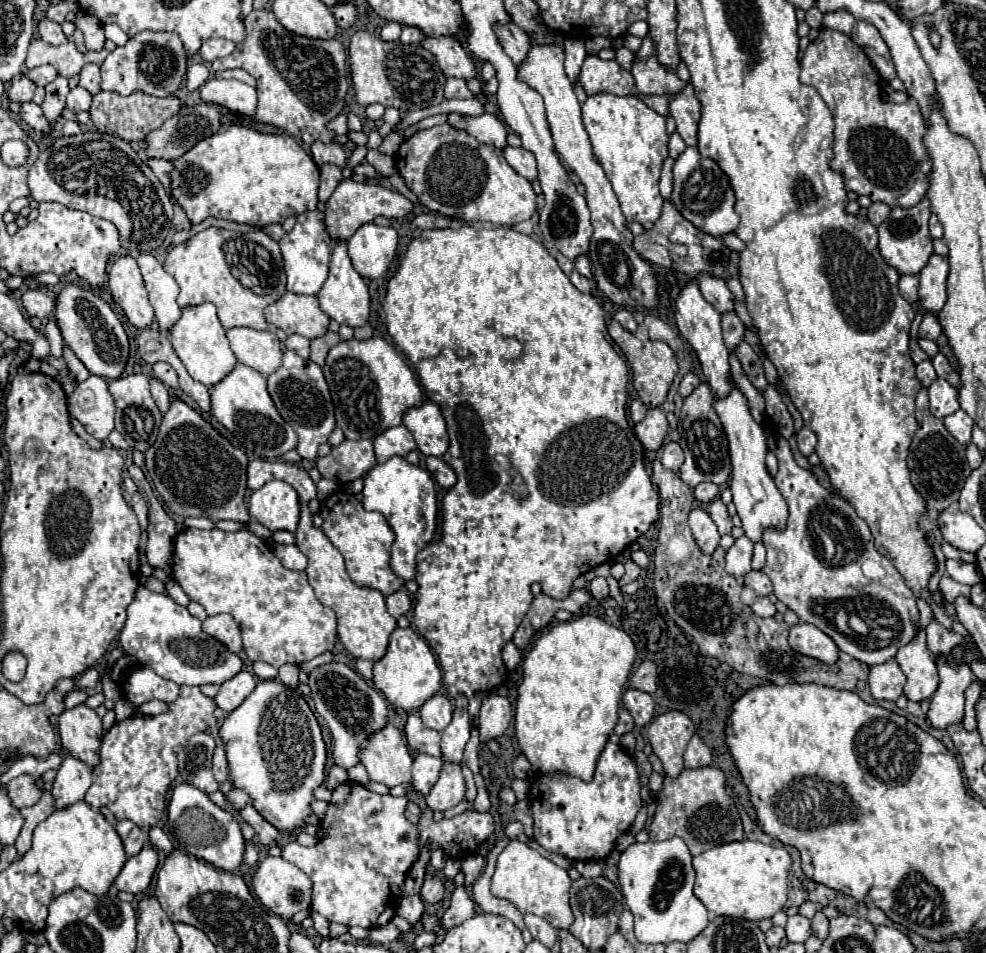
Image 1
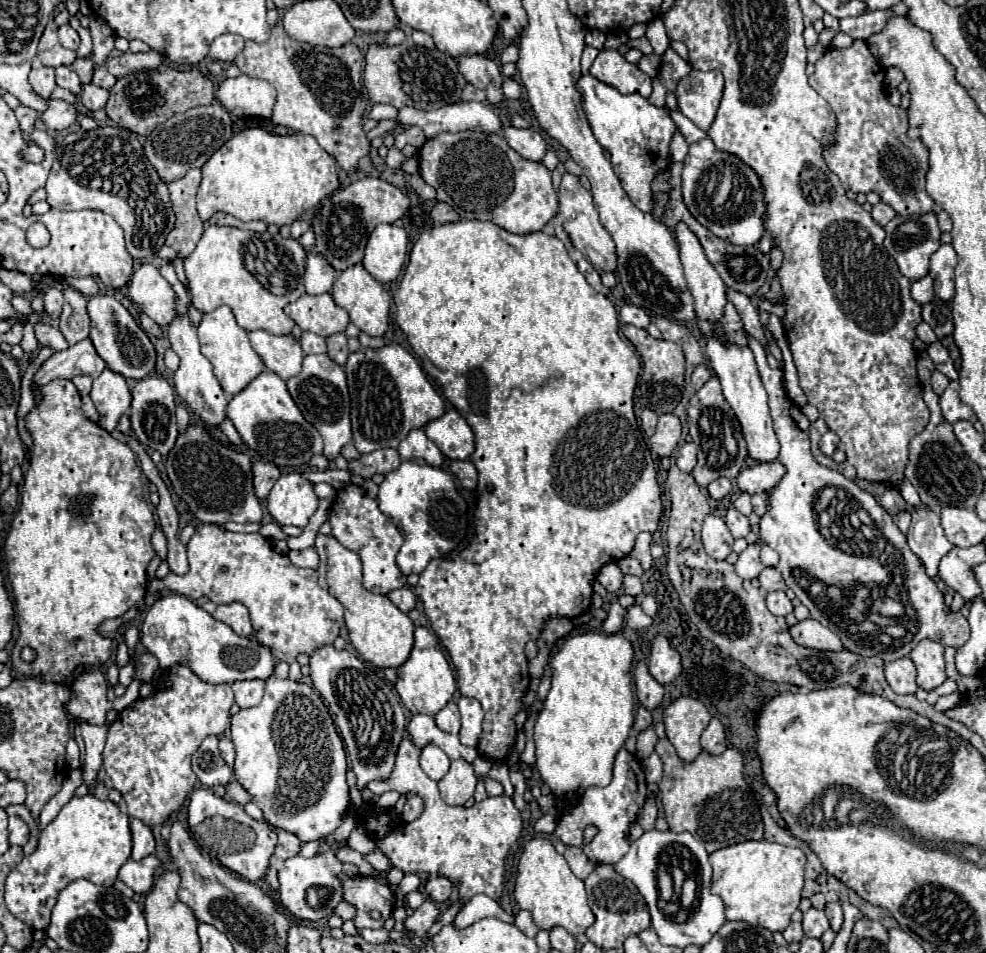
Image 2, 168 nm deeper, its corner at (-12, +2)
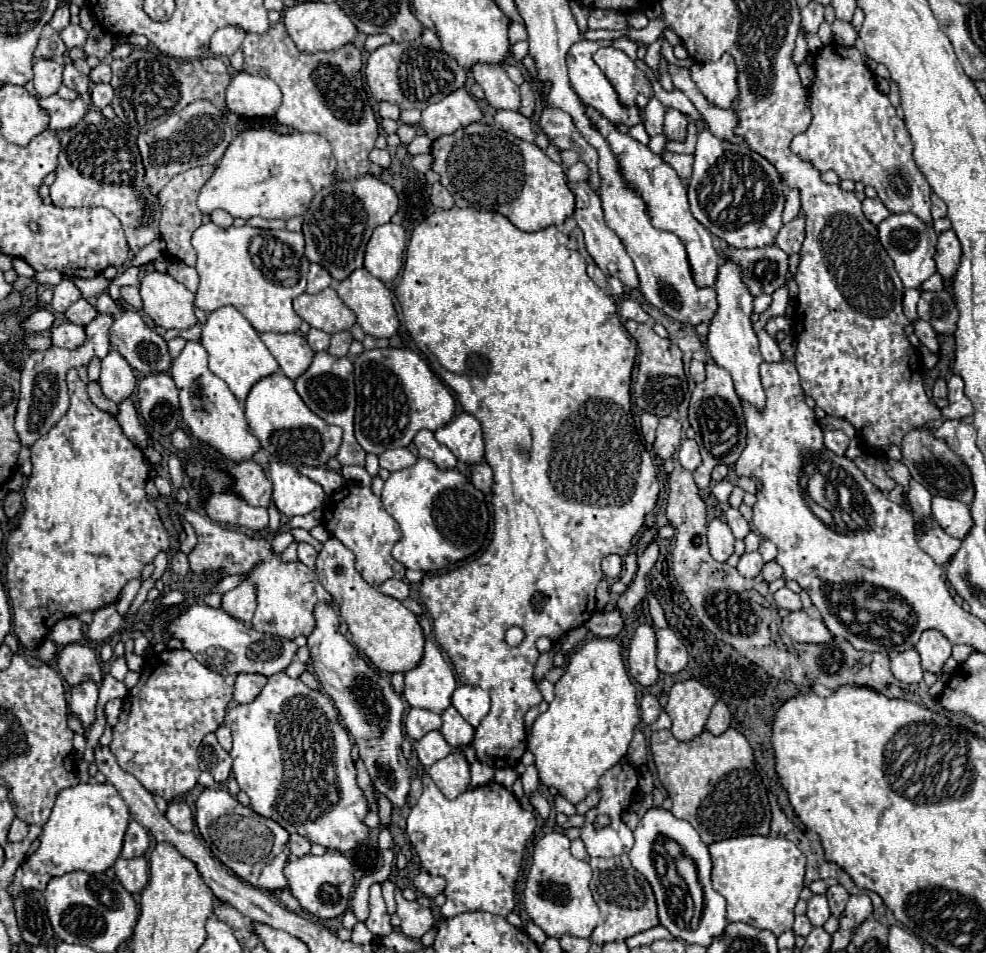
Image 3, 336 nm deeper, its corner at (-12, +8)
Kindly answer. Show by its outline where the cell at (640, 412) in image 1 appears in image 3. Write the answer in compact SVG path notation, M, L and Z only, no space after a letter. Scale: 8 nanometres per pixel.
M643 412L643 416L641 416L641 430L643 430L643 438L645 438L649 444L653 444L653 440L655 440L657 422L659 422L659 418L657 418L655 414Z

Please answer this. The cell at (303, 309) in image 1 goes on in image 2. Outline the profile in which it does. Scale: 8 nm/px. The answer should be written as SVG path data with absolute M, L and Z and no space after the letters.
M303 294L301 298L285 306L285 314L293 318L301 330L315 332L323 338L337 332L345 332L349 324L347 310L337 306L331 294Z

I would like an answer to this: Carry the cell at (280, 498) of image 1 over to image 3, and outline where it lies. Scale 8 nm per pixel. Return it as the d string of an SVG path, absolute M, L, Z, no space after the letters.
M271 462L269 478L273 482L273 500L287 518L305 516L325 502L325 492L319 484L303 476L289 464Z

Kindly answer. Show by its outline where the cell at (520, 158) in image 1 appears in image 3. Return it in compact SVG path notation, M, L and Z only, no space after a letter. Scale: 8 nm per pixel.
M499 110L495 114L495 122L501 124L501 128L521 140L527 142L535 142L535 128L531 124L529 118L521 116L519 112L511 112L511 110Z

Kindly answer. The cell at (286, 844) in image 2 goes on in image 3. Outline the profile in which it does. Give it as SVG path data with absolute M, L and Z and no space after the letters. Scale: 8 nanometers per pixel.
M291 834L291 836L289 836L291 856L305 856L305 854L309 854L309 848L311 848L311 844L309 844L307 838L303 838L303 836L299 836L299 834Z

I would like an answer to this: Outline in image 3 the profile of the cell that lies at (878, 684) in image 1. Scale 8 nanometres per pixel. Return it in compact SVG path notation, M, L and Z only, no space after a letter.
M905 650L891 658L891 672L903 684L919 684L923 678L923 670L919 664L917 650Z

